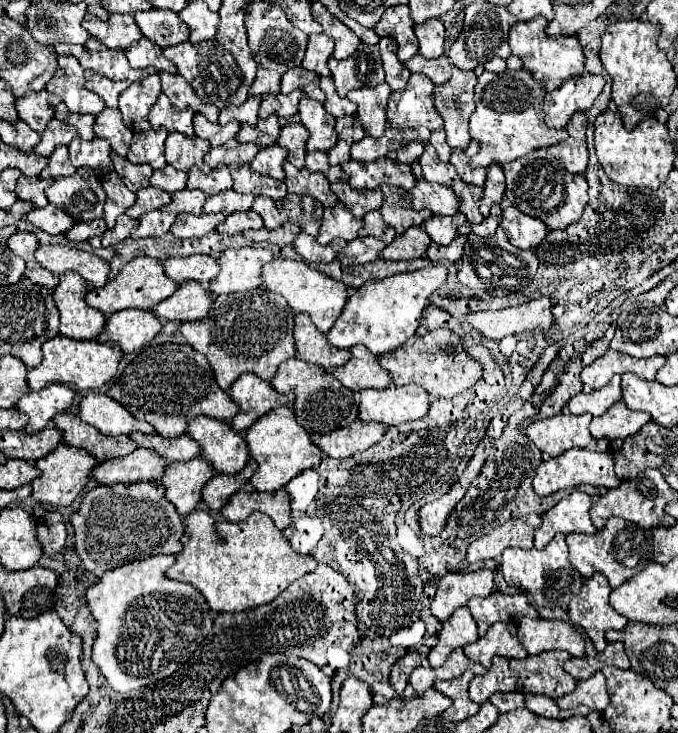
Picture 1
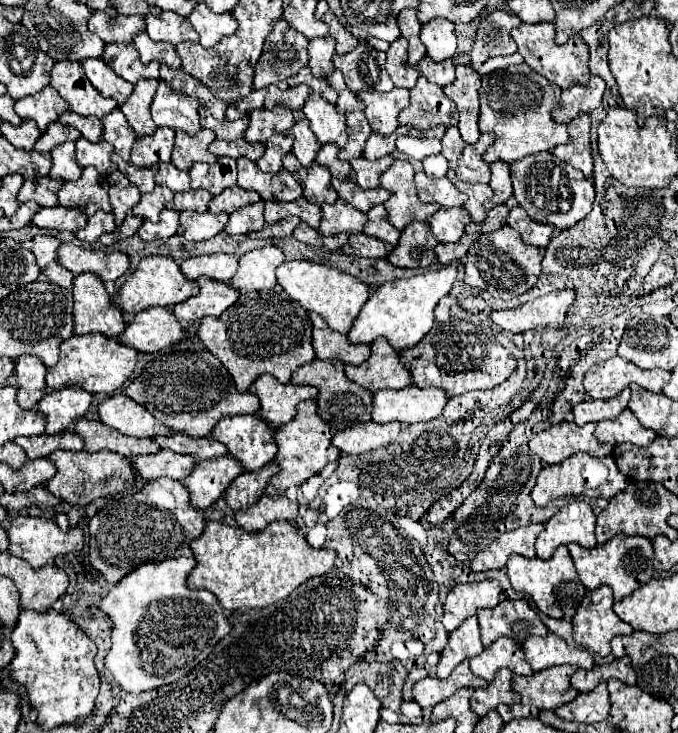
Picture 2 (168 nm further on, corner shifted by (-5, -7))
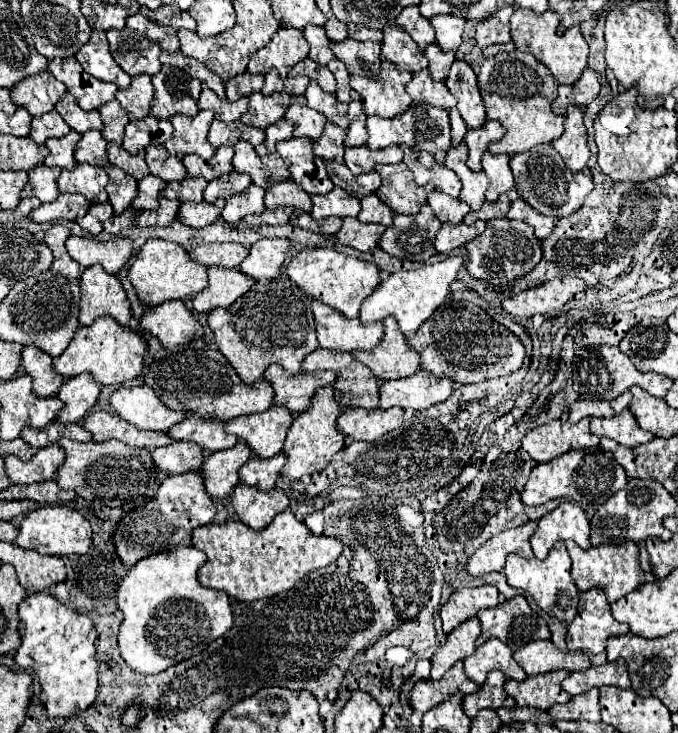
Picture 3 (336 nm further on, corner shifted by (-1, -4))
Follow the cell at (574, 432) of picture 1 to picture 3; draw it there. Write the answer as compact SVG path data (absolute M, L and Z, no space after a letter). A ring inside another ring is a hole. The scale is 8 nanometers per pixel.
M556 419L526 433L526 437L522 439L522 447L536 463L548 463L550 459L556 459L570 449L586 449L598 445L600 439L594 439L588 429L588 423L588 419L582 419L576 425L570 421Z

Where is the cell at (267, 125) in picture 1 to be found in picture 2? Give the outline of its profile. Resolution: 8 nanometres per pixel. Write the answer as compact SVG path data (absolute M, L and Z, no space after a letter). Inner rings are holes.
M276 104L272 110L256 108L250 110L250 124L244 132L244 138L248 142L264 142L268 136L284 134L290 124L294 124L294 118L288 106Z

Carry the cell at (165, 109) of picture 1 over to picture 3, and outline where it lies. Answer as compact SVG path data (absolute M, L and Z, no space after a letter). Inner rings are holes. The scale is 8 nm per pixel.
M162 65L162 71L152 75L154 101L150 113L156 119L170 119L176 113L194 117L198 113L196 101L202 91L202 83L192 79L184 69Z

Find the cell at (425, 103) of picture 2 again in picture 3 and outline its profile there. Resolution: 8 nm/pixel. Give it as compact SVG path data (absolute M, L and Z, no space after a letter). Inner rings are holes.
M428 69L414 73L410 85L406 85L406 91L412 97L412 105L432 105L446 111L456 107L456 101L450 97L446 85L442 81L432 81Z

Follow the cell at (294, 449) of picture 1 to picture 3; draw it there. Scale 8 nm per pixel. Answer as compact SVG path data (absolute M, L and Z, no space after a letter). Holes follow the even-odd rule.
M320 387L312 397L310 407L302 415L298 415L288 429L288 437L282 447L282 451L286 453L286 465L280 471L280 475L284 479L298 481L304 475L322 471L330 463L332 455L336 455L344 447L344 435L340 431L336 431L338 413L340 413L340 407L338 407L338 403L334 403L332 387Z

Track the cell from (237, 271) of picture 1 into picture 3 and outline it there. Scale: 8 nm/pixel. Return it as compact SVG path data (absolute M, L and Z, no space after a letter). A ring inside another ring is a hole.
M260 239L250 247L248 257L240 265L240 271L248 277L254 277L254 281L276 279L290 253L288 239Z

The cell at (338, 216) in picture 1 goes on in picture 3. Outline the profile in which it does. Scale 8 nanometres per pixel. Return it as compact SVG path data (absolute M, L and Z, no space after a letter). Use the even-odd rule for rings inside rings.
M334 187L328 195L312 195L312 211L310 215L314 219L326 219L326 217L356 217L360 213L360 201L356 197L350 197L340 187Z

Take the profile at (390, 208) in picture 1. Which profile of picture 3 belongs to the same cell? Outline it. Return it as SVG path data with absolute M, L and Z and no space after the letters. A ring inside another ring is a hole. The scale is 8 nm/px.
M406 163L396 165L378 165L376 171L382 177L382 185L376 191L382 203L386 203L394 213L414 215L426 203L428 193L432 191L430 185L418 187L414 183L412 171Z

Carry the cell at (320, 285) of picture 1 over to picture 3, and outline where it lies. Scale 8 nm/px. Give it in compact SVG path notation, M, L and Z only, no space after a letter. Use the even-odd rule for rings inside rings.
M304 249L292 257L286 267L290 281L298 285L310 299L318 299L332 309L338 309L346 319L356 319L362 301L378 287L380 283L380 269L356 257L348 257L336 249Z

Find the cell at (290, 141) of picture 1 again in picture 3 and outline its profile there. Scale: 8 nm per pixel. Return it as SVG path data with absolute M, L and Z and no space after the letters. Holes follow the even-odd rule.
M300 103L290 105L284 119L292 121L294 137L310 137L312 141L318 141L318 137L322 137L322 129L326 125L326 117L322 113Z

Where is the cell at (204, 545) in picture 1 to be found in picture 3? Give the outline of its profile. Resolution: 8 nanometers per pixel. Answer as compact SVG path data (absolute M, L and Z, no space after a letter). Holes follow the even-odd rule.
M290 509L278 513L274 521L262 531L250 529L242 521L202 525L194 529L192 545L204 551L208 557L208 561L198 571L198 581L204 587L224 591L236 601L258 601L288 591L306 573L330 565L342 553L340 539L314 537Z

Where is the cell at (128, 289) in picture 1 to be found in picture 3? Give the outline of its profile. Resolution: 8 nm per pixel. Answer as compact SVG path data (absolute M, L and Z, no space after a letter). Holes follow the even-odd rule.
M150 239L142 245L142 249L136 253L136 259L128 271L128 277L144 307L154 307L170 299L184 299L184 297L196 295L208 285L206 267L196 261L190 261L184 247L162 239Z

